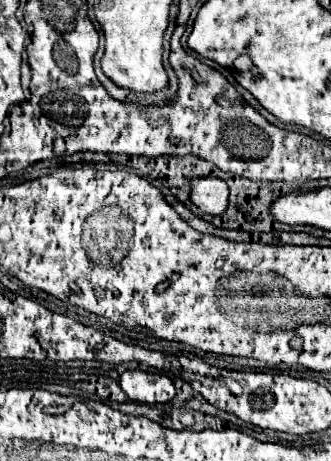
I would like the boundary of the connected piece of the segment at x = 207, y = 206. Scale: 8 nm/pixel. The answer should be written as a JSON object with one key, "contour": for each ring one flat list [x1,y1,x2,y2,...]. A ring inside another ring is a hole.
{"contour":[[213,176,193,178,190,186,190,201,200,210,220,214,228,206,228,186,225,181]]}

